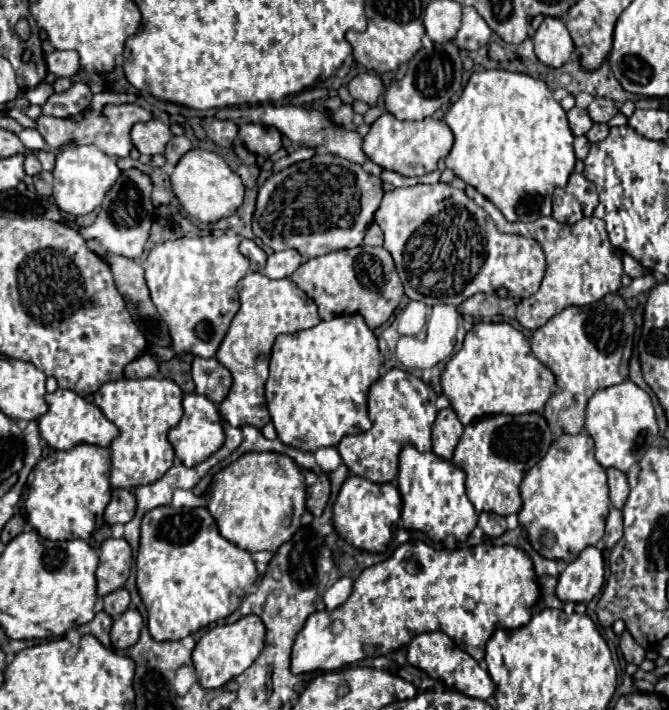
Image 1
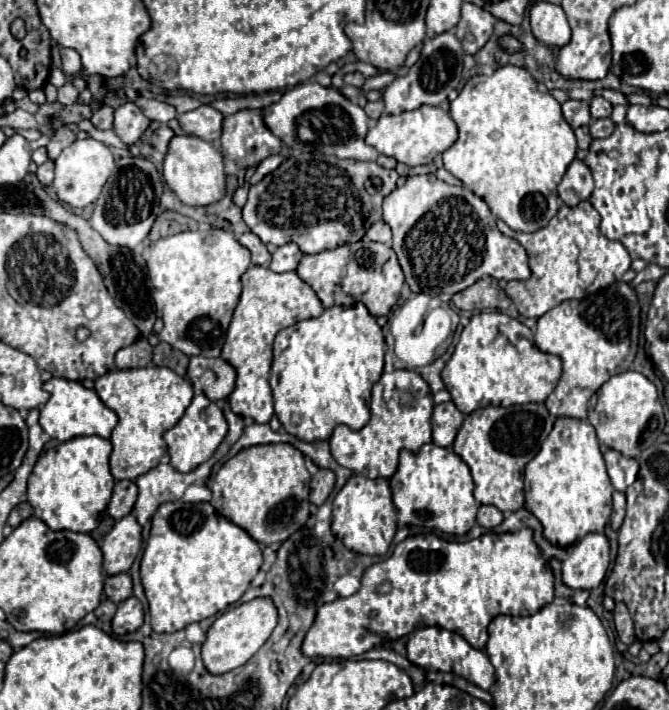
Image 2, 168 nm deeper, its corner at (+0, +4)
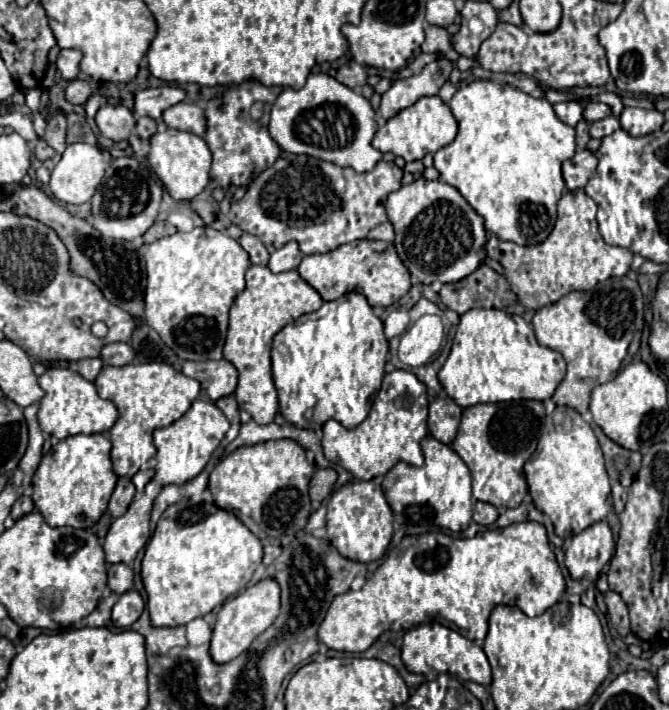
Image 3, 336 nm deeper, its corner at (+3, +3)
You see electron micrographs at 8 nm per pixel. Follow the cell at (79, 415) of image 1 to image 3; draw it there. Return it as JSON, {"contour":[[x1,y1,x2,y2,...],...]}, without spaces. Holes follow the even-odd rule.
{"contour":[[46,368,46,372,38,378,40,388,46,392,40,400,38,422,40,428,56,436,58,440,74,436,74,434,100,434,108,432,118,418,118,410,110,400,98,396,96,386,86,380,82,374,72,372,70,368]]}

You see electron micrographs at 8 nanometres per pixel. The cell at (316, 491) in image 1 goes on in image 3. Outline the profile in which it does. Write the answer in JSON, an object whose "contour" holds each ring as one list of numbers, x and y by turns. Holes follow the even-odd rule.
{"contour":[[318,468,310,482,310,498,316,502,326,500,332,492,332,486,336,484,336,478,338,474,334,468]]}

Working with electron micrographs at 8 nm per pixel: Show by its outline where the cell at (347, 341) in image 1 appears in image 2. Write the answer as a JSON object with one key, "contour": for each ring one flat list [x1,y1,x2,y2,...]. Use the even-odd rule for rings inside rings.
{"contour":[[355,303,351,307,331,307,325,309,321,317,299,321,287,329,281,329,273,345,273,365,269,381,273,389,275,415,279,417,285,431,307,443,317,443,327,441,337,425,347,425,355,431,365,427,369,421,371,387,383,373,383,355,385,341,381,327,363,303]]}

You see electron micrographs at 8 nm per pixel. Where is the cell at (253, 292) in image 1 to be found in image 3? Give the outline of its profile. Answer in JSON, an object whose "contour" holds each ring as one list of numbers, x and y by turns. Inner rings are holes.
{"contour":[[250,266,246,272,246,290,234,300,230,308,230,326,224,346,224,358,238,370,236,400,240,410,246,410,258,424,270,424,278,412,278,394,270,370,270,346,278,330,294,322,306,312,322,306,320,294,300,278,296,270,274,274,268,266]]}

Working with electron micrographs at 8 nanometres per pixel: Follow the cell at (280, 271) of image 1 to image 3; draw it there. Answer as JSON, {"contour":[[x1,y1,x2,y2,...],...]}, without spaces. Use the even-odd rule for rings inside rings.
{"contour":[[288,242,286,246,278,248,272,256,270,256,270,262,268,262,268,268,272,272,288,272,288,270,296,270,300,260,302,260,302,252,298,248,296,242]]}

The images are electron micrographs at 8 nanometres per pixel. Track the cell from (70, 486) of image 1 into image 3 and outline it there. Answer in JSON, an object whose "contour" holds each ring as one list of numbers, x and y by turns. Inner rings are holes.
{"contour":[[76,434,60,440,52,448,52,452,48,452,42,458,32,480,34,482,32,500,48,524,90,528,100,520,106,508,114,518,122,516,128,510,136,488,132,480,128,478,118,480,118,476,114,474,110,462,110,448,112,444,108,438,104,438,104,434]]}

